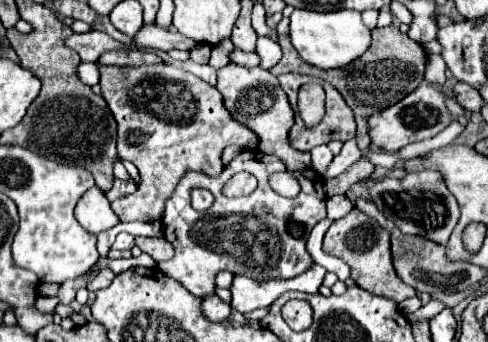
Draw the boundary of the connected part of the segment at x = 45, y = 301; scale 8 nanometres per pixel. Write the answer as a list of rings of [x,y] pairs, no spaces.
[[[39,297],[36,299],[35,307],[41,313],[54,312],[55,307],[58,305],[58,298],[55,297]]]

